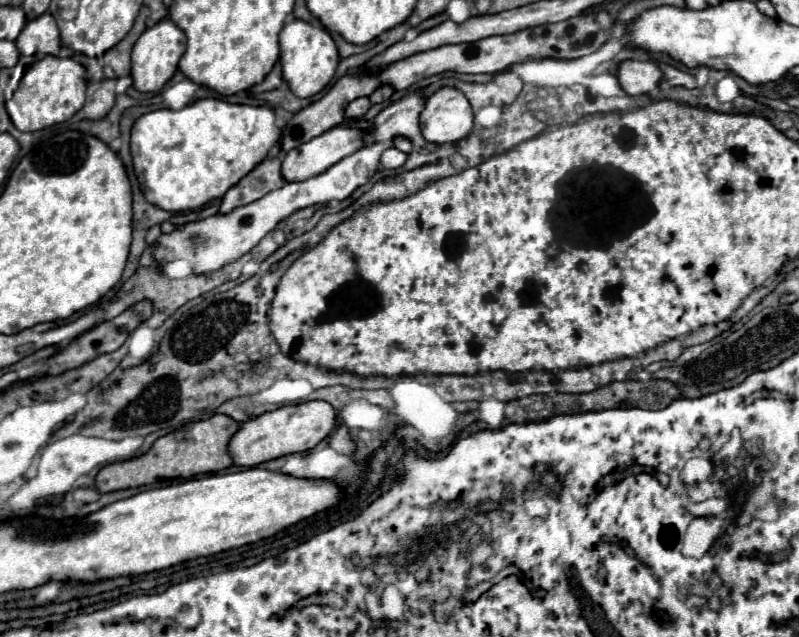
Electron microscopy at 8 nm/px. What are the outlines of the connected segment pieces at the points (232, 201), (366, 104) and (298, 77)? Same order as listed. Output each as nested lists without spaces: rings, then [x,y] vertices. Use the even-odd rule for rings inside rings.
[[[278,152],[274,158],[266,158],[248,176],[244,176],[236,186],[232,186],[228,194],[224,194],[218,214],[230,214],[234,208],[260,200],[264,194],[284,186],[286,182],[284,182],[284,176],[280,174],[282,158],[284,158],[282,152]]]
[[[356,98],[346,106],[344,116],[346,118],[360,118],[360,116],[364,116],[368,112],[368,108],[370,108],[370,100],[368,98]]]
[[[292,20],[282,28],[282,32],[280,32],[282,74],[284,74],[284,80],[288,82],[290,90],[298,98],[312,98],[314,94],[318,94],[334,78],[338,62],[340,62],[340,56],[338,56],[336,44],[330,38],[328,30],[316,28],[304,20]]]

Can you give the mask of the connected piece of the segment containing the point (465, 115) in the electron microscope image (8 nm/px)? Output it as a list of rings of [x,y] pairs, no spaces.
[[[440,88],[426,100],[420,130],[428,142],[454,144],[472,132],[472,108],[456,88]]]

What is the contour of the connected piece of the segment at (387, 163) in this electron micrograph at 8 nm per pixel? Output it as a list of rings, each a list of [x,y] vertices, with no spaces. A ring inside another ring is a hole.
[[[390,148],[382,154],[382,168],[390,168],[390,170],[396,170],[396,168],[402,168],[404,162],[406,162],[406,154],[400,152],[398,148]]]

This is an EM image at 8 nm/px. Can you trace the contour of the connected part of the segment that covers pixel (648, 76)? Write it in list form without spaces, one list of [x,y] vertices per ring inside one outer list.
[[[624,60],[616,72],[616,78],[620,86],[626,90],[626,94],[640,96],[658,88],[662,80],[662,72],[654,62]]]

